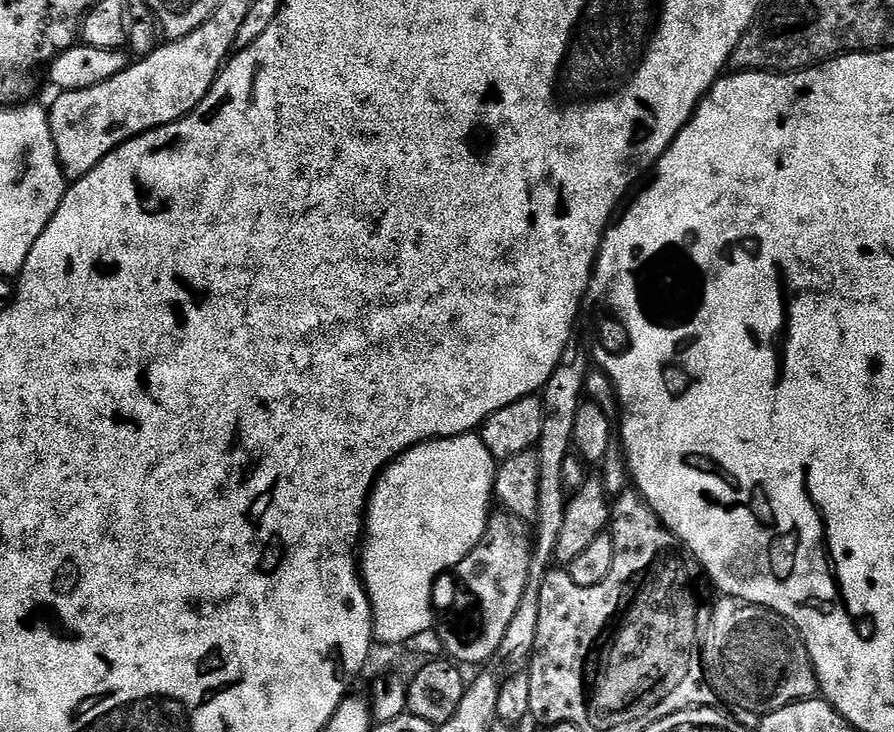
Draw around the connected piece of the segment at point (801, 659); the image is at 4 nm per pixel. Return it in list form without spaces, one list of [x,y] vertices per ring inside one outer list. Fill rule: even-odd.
[[[721,595],[719,599],[712,617],[707,617],[700,649],[704,678],[716,691],[717,701],[729,704],[724,705],[729,709],[741,708],[744,714],[767,714],[799,700],[813,699],[818,692],[816,671],[799,630],[766,606],[733,596]]]

